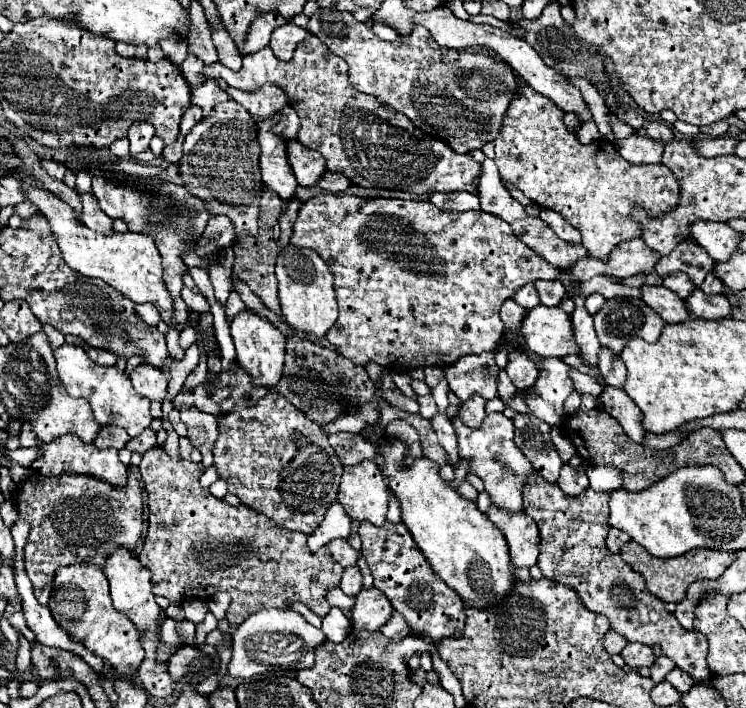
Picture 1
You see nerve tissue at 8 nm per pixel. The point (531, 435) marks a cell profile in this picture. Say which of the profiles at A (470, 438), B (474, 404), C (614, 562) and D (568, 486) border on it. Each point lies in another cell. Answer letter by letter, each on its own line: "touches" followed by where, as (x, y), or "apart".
A: touches (522, 451)
B: apart
C: touches (545, 479)
D: touches (559, 472)

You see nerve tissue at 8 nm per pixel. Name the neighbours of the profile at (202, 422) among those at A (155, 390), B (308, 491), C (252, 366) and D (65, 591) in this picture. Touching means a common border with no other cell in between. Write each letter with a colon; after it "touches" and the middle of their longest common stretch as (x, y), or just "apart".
A: apart
B: touches (216, 440)
C: apart
D: apart

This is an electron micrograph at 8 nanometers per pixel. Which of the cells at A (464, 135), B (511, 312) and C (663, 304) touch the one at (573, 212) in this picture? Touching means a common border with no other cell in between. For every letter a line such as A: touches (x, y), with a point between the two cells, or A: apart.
A: touches (508, 105)
B: apart
C: apart

